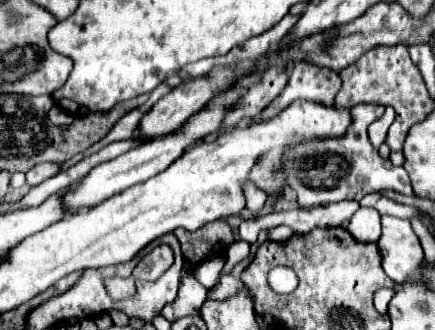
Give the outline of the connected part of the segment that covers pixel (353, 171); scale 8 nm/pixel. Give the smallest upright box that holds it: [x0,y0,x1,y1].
[283,104,413,209]

